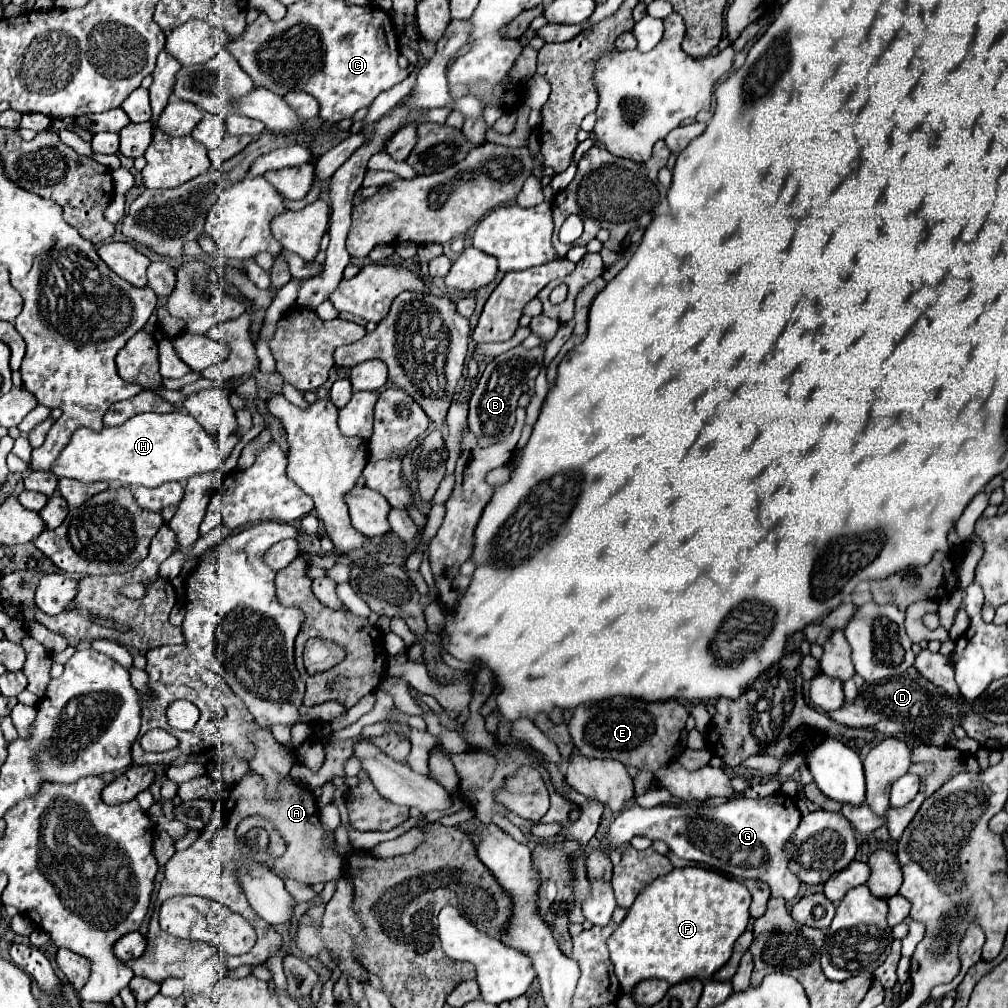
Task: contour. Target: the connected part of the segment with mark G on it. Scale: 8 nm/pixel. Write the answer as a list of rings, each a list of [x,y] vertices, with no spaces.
[[[768,795],[762,799],[730,799],[716,807],[706,807],[702,803],[684,803],[680,805],[658,805],[644,809],[640,805],[624,809],[614,823],[602,849],[622,847],[632,837],[642,835],[652,841],[664,841],[674,855],[688,861],[704,863],[720,873],[742,877],[742,879],[762,879],[770,885],[772,897],[782,897],[786,901],[794,899],[800,881],[788,869],[788,855],[784,855],[784,845],[800,823],[800,811],[788,795]]]

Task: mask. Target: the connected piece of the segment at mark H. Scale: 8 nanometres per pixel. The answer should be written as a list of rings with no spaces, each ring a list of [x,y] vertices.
[[[178,411],[168,415],[140,413],[118,427],[104,427],[102,431],[76,429],[50,471],[56,477],[78,479],[82,483],[118,481],[124,485],[158,487],[168,481],[184,481],[196,473],[214,471],[236,443],[236,435],[226,443],[212,439],[190,415]]]

